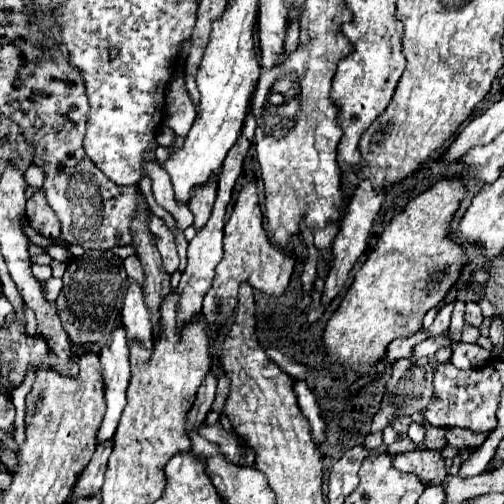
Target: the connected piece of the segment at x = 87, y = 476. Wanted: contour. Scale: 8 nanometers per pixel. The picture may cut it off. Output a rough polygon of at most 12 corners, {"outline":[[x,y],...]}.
{"outline":[[112,440],[98,444],[74,488],[78,496],[100,492]]}

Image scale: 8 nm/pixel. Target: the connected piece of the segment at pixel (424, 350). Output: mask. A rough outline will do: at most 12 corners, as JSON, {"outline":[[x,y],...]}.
{"outline":[[444,336],[426,338],[412,358],[432,358],[442,346],[450,348]]}

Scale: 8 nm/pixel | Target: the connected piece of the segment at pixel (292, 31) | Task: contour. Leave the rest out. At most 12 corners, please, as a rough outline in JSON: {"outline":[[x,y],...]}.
{"outline":[[290,16],[290,28],[286,36],[286,52],[294,52],[298,46],[298,24],[296,16]]}

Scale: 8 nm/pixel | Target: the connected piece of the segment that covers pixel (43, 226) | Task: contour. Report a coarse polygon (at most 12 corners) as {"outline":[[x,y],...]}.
{"outline":[[42,188],[28,198],[26,216],[42,236],[60,236],[58,216]]}

